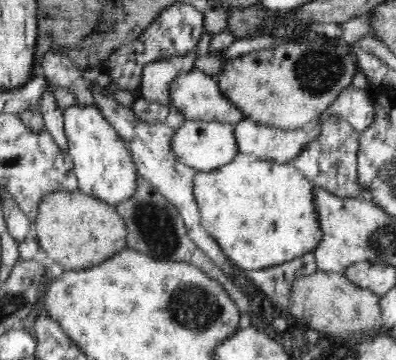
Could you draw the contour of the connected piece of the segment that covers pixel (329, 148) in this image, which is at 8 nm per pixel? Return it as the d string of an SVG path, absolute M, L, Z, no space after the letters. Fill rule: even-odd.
M326 114L318 120L318 127L319 133L315 134L315 137L298 152L298 157L293 159L295 168L313 182L314 186L323 187L335 196L342 198L367 197L365 186L361 185L360 179L357 178L357 157L360 155L361 133L355 130L344 118Z

